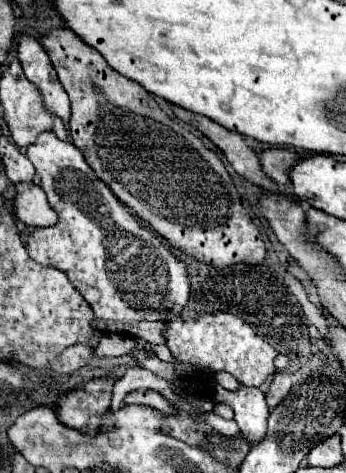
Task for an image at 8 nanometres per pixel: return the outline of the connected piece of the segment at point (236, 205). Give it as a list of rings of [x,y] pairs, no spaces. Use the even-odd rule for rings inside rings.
[[[54,29],[42,37],[42,45],[58,73],[64,91],[70,97],[72,115],[68,125],[72,143],[76,143],[98,179],[102,179],[112,189],[112,193],[134,215],[138,215],[138,219],[146,221],[176,251],[190,255],[204,265],[224,269],[238,263],[260,265],[264,261],[266,245],[258,227],[242,207],[242,199],[224,163],[200,141],[200,137],[172,121],[142,85],[114,71],[106,59],[94,47],[84,43],[74,31]]]

